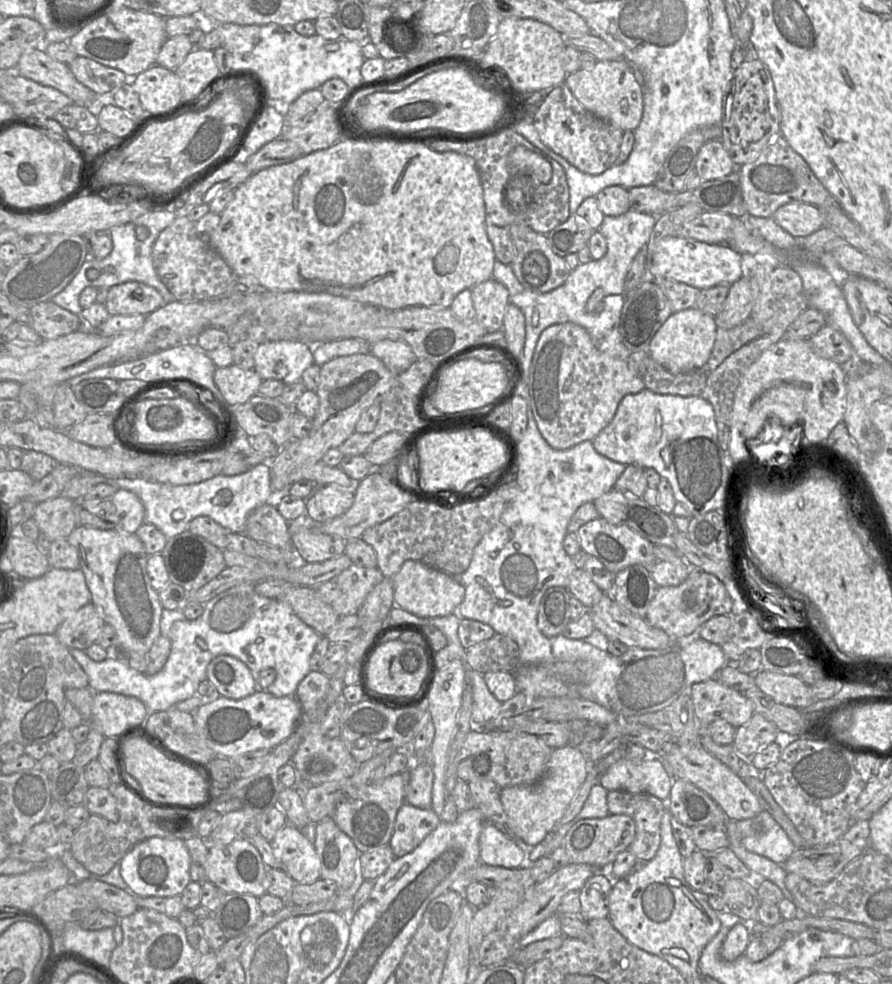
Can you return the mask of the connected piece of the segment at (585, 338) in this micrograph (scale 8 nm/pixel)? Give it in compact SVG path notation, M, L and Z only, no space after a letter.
M565 322L551 325L541 333L535 347L529 371L530 407L541 435L552 448L557 450L565 450L583 441L592 441L599 434L599 432L611 422L622 398L627 394L636 394L643 389L645 389L643 377L639 377L632 372L626 360L614 358L600 351L593 344L589 333L582 326L572 322Z

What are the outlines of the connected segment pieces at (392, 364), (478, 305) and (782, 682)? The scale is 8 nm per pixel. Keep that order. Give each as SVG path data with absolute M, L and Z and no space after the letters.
M401 340L377 341L371 344L371 354L396 375L406 371L416 359L411 347Z
M490 278L471 288L471 293L476 320L488 332L502 330L504 315L510 303L507 288L494 278Z
M759 670L754 674L755 685L777 703L803 709L813 703L810 688L799 676Z

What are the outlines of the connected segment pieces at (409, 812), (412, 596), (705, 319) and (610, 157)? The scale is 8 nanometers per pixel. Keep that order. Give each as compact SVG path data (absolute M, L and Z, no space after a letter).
M404 802L397 812L389 845L395 857L413 851L441 822L432 808L418 808Z
M406 560L391 580L394 605L423 618L446 616L457 612L465 596L465 589L457 577L416 560Z
M697 308L673 312L652 338L647 353L673 374L698 369L709 360L716 340L717 324L714 316Z
M565 83L553 87L532 117L541 141L582 172L598 175L615 164L623 131L587 111Z

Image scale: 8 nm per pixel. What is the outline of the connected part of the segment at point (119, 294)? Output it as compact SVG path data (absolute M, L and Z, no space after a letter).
M127 281L109 288L106 309L110 316L147 316L162 307L165 301L153 287L137 281Z

